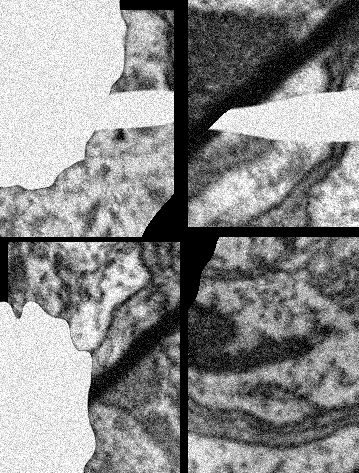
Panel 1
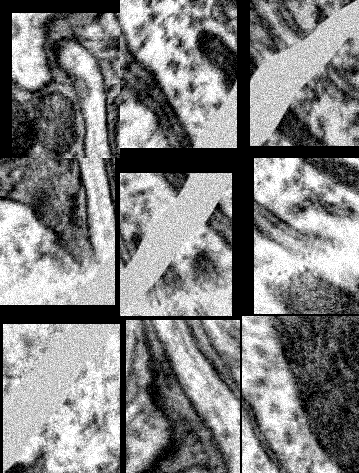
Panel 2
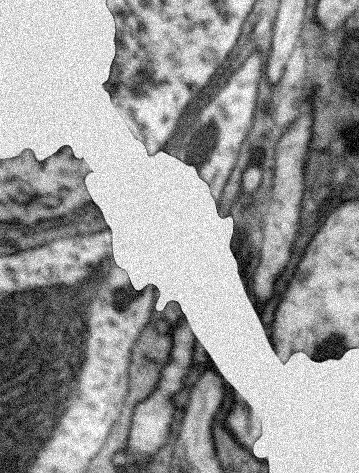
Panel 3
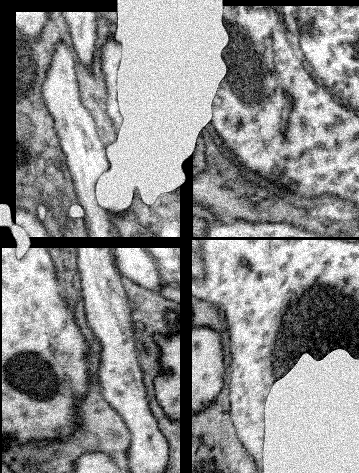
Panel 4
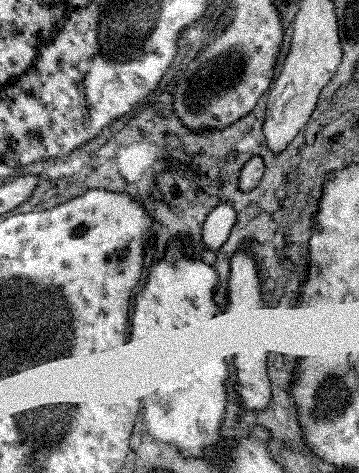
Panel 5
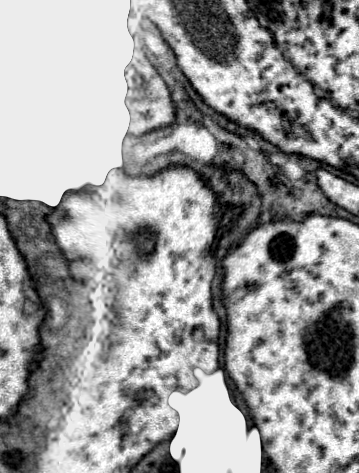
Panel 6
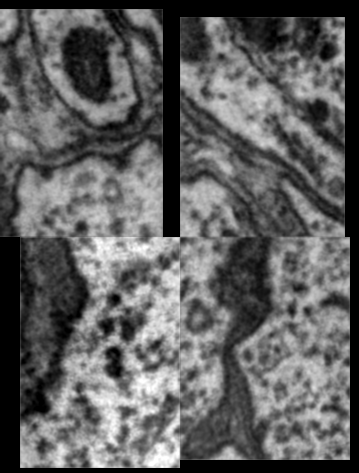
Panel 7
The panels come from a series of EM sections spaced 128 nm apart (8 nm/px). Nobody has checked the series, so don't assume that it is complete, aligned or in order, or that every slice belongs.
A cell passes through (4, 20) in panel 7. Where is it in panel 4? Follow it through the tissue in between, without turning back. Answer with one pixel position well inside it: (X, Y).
(107, 309)

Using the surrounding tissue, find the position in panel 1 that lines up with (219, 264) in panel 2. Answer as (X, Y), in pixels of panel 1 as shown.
(327, 457)

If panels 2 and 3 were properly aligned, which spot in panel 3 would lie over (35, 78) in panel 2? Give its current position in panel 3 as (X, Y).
(316, 45)

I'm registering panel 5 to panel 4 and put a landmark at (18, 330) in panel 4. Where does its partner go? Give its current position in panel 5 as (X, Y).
(342, 290)

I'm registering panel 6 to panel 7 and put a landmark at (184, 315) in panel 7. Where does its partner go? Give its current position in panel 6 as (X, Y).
(184, 326)

